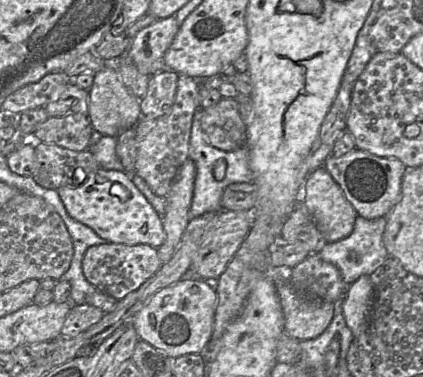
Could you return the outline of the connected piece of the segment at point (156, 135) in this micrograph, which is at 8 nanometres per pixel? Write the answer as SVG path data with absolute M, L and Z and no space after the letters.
M179 75L175 101L170 111L156 119L142 117L136 132L135 174L141 177L157 196L166 197L182 164L189 158L189 140L193 116L201 109L199 80Z

